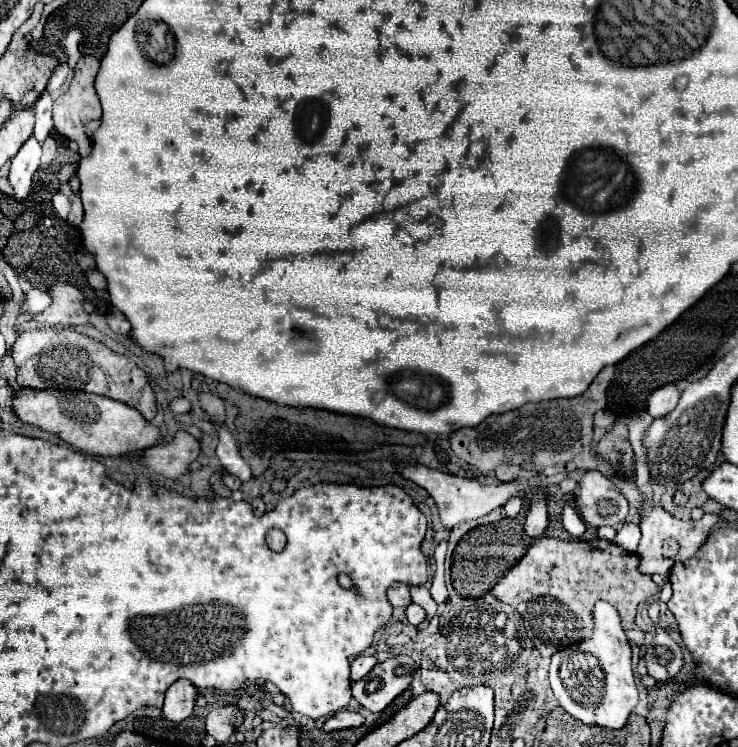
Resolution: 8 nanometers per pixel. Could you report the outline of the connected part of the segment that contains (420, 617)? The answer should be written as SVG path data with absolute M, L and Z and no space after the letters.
M409 605L409 609L405 609L405 615L407 615L407 621L411 623L411 625L419 625L419 623L423 623L425 621L425 617L427 617L427 613L425 613L425 609L423 607L419 607L419 605Z

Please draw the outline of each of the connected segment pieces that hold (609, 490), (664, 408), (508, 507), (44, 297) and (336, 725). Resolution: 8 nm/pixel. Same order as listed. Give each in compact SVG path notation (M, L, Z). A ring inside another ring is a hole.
M587 471L579 481L575 489L575 505L583 521L591 527L617 527L625 521L629 511L627 499L597 471Z
M663 385L661 389L655 389L647 401L647 411L653 417L663 417L673 411L673 407L679 401L679 391L675 385Z
M512 497L504 506L504 513L507 518L516 518L522 508L521 497Z
M31 289L25 293L25 303L23 303L23 311L25 313L37 313L39 309L45 309L51 305L51 295L49 291L39 291L39 289Z
M337 711L323 723L323 731L337 731L337 729L349 729L349 727L359 727L363 725L363 717L357 711Z

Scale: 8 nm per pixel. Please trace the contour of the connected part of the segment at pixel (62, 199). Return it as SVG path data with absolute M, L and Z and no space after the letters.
M57 192L52 197L52 205L58 217L66 221L71 207L67 197L64 196L62 193Z

